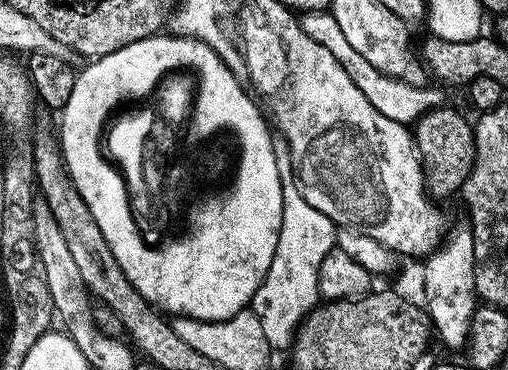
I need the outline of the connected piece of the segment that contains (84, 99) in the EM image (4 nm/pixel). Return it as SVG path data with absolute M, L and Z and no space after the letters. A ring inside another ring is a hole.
M153 35L138 43L130 43L118 51L110 51L110 55L105 57L89 60L88 67L77 72L74 91L70 91L70 99L59 114L58 141L62 146L64 168L73 190L80 194L86 207L90 207L90 215L94 215L106 243L110 243L114 259L118 259L126 279L130 279L135 289L153 302L164 301L165 314L203 321L225 321L249 308L252 296L264 281L266 271L270 271L274 247L278 247L278 231L282 227L282 183L278 175L278 154L272 146L274 133L253 94L247 88L240 89L241 78L232 74L224 60L209 45L196 37L164 36ZM172 65L196 65L196 69L200 69L200 86L195 89L197 105L192 121L208 121L208 129L212 131L226 128L238 131L244 140L244 149L237 163L239 178L230 196L219 206L209 209L185 241L176 241L176 245L168 245L168 249L160 249L160 253L151 253L144 249L144 245L140 245L140 237L136 237L138 223L128 221L128 209L124 209L124 189L120 189L121 181L116 174L111 174L108 165L100 162L95 147L100 117L108 115L110 107L118 105L118 98L124 97L124 93L141 93L143 89L148 89L148 85L156 81L156 76L164 73L164 69L172 69Z

